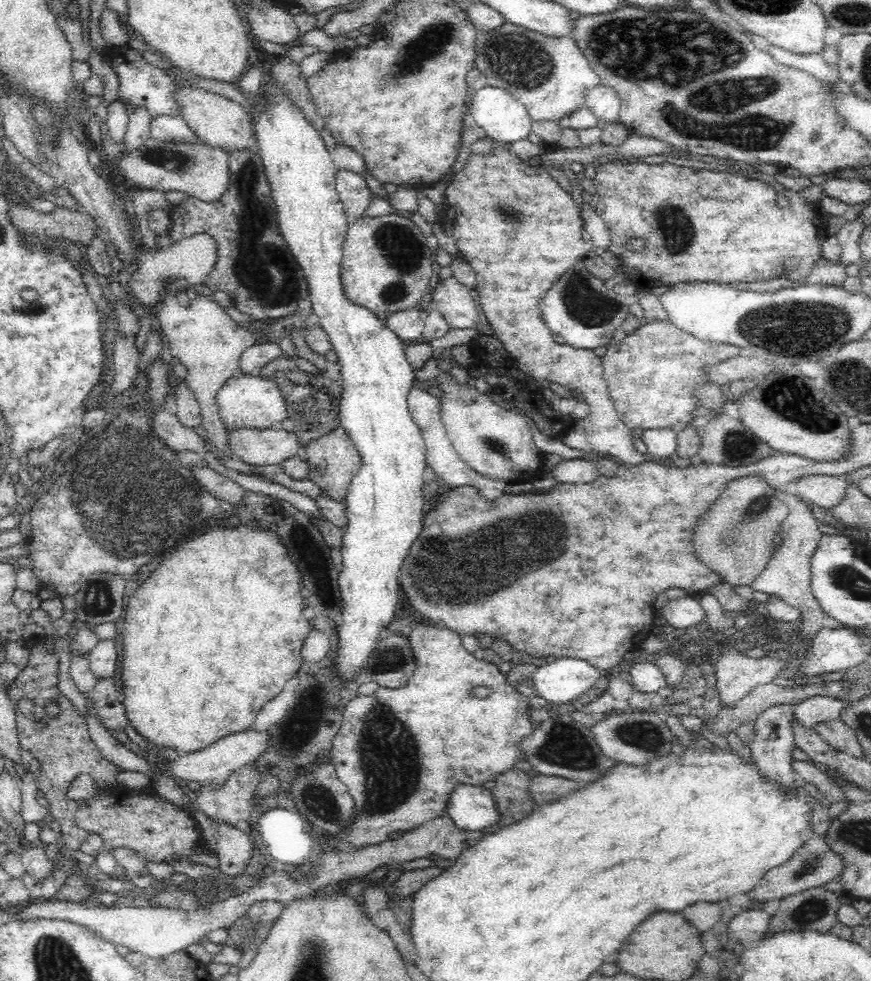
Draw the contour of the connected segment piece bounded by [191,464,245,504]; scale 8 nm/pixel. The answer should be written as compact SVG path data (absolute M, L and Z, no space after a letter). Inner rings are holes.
M204 464L193 466L191 473L202 488L218 500L236 504L243 497L245 490L238 483Z

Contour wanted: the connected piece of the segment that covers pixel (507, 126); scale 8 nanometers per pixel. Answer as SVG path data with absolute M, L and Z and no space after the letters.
M486 86L471 93L470 99L469 120L484 129L488 138L509 144L527 140L533 121L516 98Z

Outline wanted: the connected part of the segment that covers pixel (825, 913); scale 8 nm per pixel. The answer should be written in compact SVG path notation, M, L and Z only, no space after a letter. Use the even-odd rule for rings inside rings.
M812 887L781 898L778 910L769 914L768 932L816 930L828 932L838 922L840 900L834 892Z

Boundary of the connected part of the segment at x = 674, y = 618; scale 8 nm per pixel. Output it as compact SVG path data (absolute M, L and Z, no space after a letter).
M689 595L676 600L666 601L656 607L657 614L664 617L666 623L676 629L700 626L706 619L706 613L700 606L699 597Z

